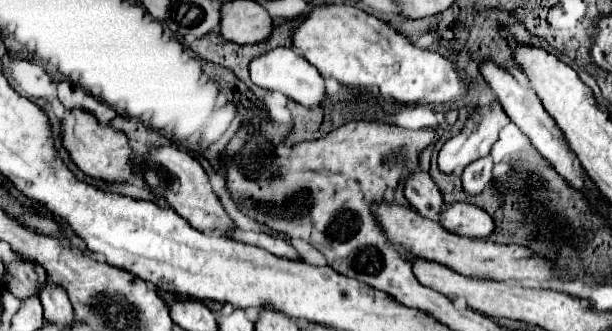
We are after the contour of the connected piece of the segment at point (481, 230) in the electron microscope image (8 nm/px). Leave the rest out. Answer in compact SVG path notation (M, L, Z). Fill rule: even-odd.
M463 201L449 203L441 211L443 211L439 217L441 227L447 229L449 233L455 233L455 235L483 239L495 227L489 213L477 205L471 205L471 203L463 203Z

